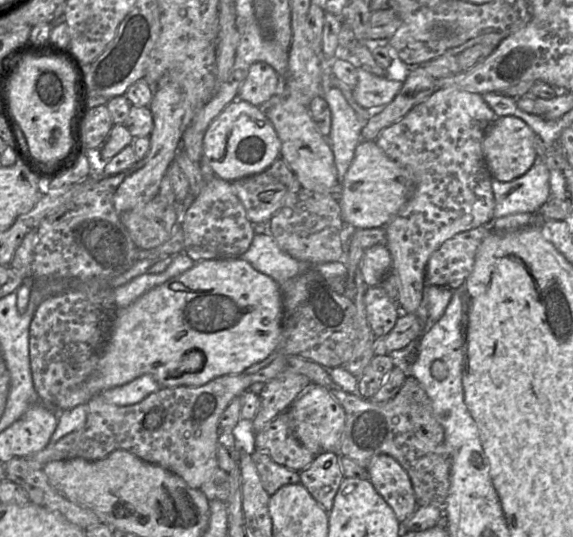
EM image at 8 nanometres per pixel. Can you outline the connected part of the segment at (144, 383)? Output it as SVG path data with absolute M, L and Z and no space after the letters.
M145 374L124 385L107 389L101 395L109 403L128 406L139 403L160 389L161 387L155 379L151 375Z

